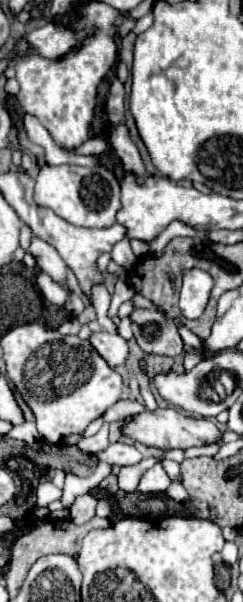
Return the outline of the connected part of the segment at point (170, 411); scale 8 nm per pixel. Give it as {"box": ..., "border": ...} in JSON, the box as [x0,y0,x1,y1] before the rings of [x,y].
{"box":[121,408,221,450],"border":[[[157,408],[157,410],[145,410],[141,414],[131,416],[131,420],[127,420],[121,426],[121,432],[135,440],[141,442],[145,446],[153,446],[159,450],[171,450],[171,448],[191,448],[191,446],[203,446],[207,442],[215,442],[221,432],[217,430],[217,426],[207,420],[207,418],[193,418],[193,416],[185,416],[181,412],[177,412],[175,408]]]}

